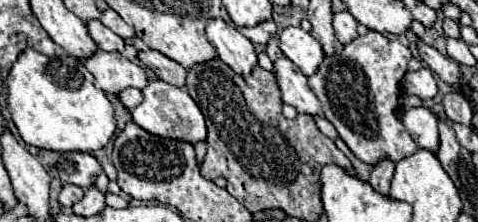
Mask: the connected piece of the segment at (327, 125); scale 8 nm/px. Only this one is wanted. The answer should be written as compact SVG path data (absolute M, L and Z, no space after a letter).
M315 116L315 122L317 122L319 130L321 130L325 136L329 136L331 140L335 140L335 138L337 138L337 130L333 128L333 124L331 124L325 116Z

